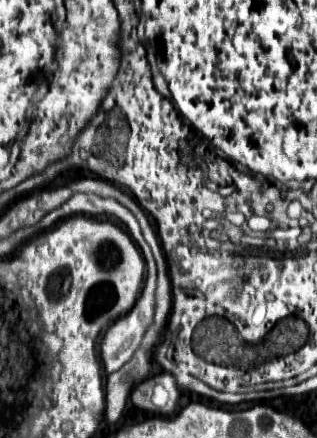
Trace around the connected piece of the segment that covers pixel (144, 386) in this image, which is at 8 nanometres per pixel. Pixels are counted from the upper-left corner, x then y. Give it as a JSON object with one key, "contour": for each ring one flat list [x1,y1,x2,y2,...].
{"contour":[[170,373,154,375,142,381,132,391,132,403,141,410,156,415,172,416,178,409,180,389]]}

